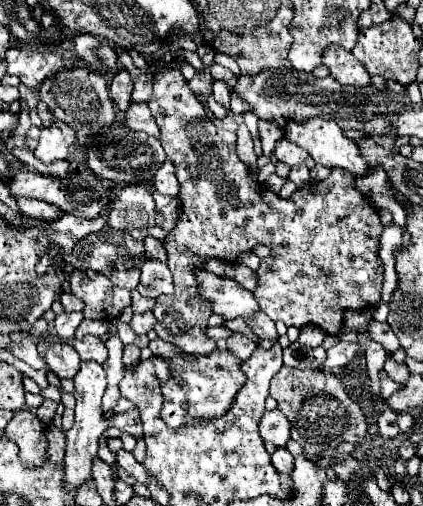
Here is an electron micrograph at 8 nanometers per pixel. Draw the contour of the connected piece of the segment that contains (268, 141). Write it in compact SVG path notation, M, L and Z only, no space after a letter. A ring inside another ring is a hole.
M264 120L258 122L258 128L260 128L260 142L262 142L264 156L272 156L276 142L282 138L282 130L278 128L278 124L264 122Z

